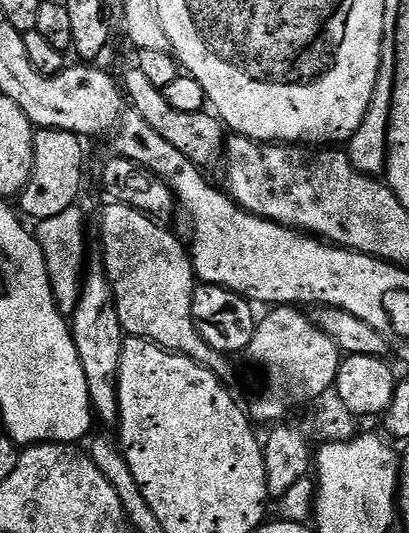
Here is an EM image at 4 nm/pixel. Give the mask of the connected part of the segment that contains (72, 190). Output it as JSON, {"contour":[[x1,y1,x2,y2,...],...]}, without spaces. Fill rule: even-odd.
{"contour":[[35,129,33,175,17,198,18,208,24,218,32,217,32,222,38,223,52,215,61,215,61,211,80,200,79,188,83,185,82,144,84,142,77,133,60,129]]}

